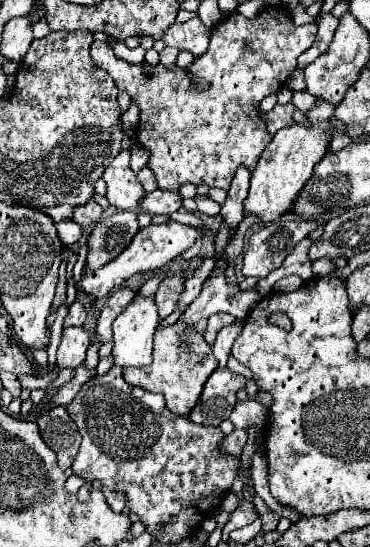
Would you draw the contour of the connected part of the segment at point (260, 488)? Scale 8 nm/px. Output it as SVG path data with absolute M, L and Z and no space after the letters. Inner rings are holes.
M256 451L252 457L252 481L257 494L273 512L277 513L280 517L289 518L292 523L298 521L300 515L295 509L279 504L278 501L272 497L268 487L266 459L258 451Z

